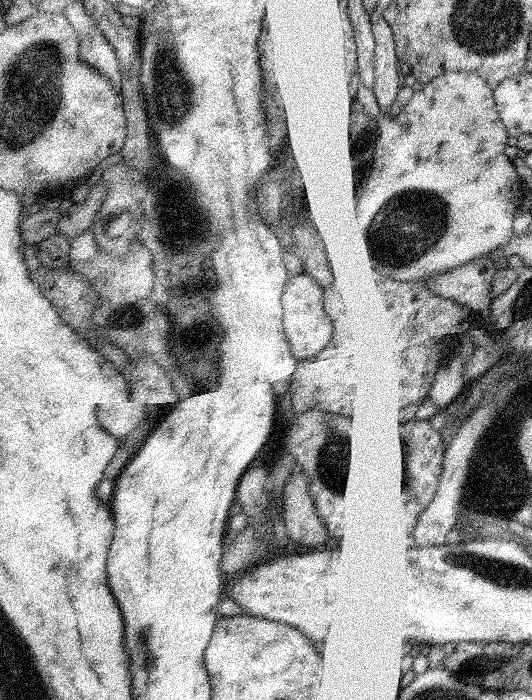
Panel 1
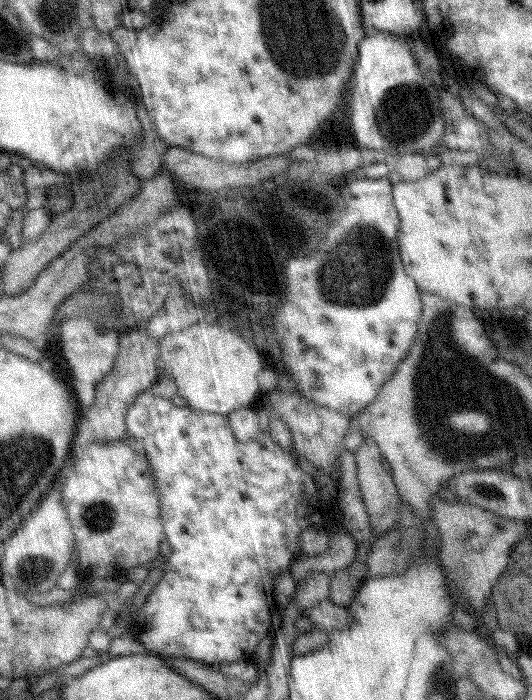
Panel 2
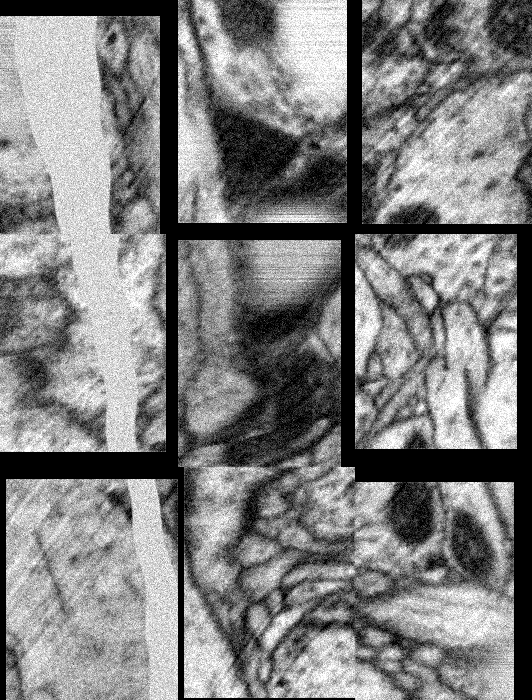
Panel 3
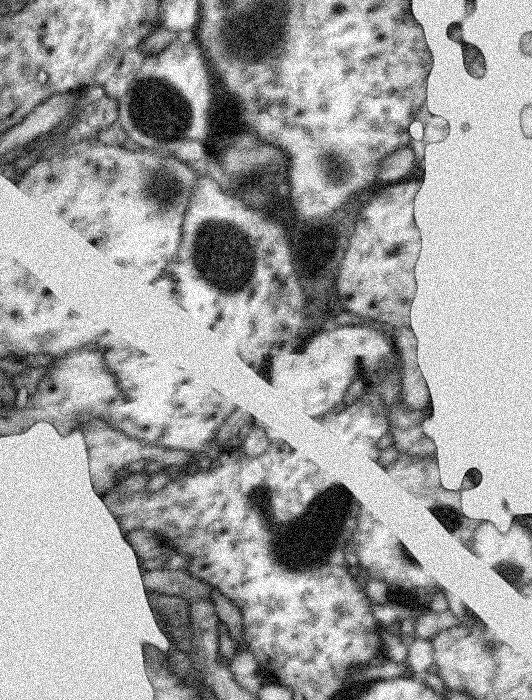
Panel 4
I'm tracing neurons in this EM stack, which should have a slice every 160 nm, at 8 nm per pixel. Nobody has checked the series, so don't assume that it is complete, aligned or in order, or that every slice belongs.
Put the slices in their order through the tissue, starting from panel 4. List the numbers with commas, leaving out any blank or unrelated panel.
4, 2, 3, 1

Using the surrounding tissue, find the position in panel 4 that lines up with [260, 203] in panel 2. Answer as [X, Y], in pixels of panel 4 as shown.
[302, 189]

